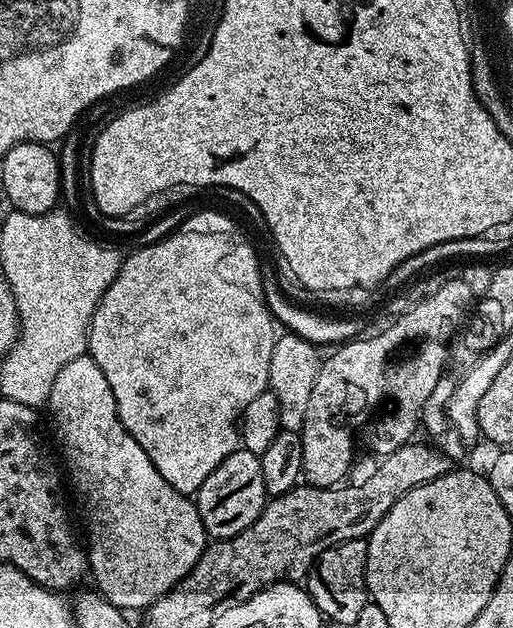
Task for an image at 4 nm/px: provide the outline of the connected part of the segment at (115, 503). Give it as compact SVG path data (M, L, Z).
M84 356L77 360L69 360L69 364L65 364L65 368L61 368L61 372L57 372L57 380L53 380L53 392L49 392L45 406L46 409L51 409L51 422L55 425L55 442L59 445L60 455L58 454L58 457L61 462L61 457L63 457L64 463L62 462L62 465L65 467L70 489L71 486L75 489L75 494L79 497L80 504L83 505L83 518L87 521L85 549L90 577L92 579L95 577L94 589L98 590L119 610L124 612L132 612L131 610L146 611L147 607L152 606L161 596L168 594L194 568L203 551L207 549L209 535L203 527L199 507L188 495L177 492L177 488L173 488L173 484L169 484L169 480L165 480L165 476L161 476L161 472L157 472L157 468L153 468L153 460L149 460L149 456L145 456L145 448L141 448L141 444L137 444L137 440L133 440L133 436L129 436L125 424L121 424L121 420L117 416L117 404L113 400L113 388L109 388L109 380L105 380L105 372L101 372L101 368L97 368L97 364L91 357Z

